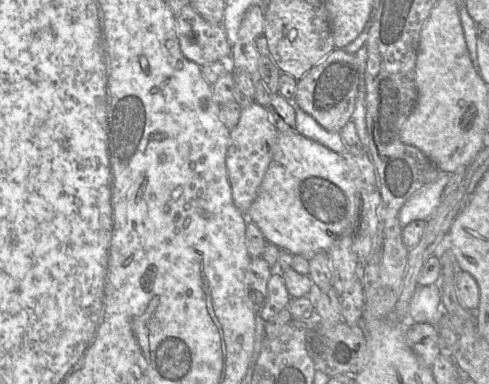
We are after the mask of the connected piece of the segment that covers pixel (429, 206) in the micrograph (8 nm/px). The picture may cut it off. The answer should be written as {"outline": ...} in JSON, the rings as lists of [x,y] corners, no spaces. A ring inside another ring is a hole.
{"outline":[[[441,173],[432,183],[415,192],[402,206],[398,219],[401,227],[416,220],[427,221],[442,201],[442,192],[453,173]]]}

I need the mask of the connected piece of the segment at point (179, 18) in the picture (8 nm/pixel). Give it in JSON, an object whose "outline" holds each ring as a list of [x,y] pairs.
{"outline":[[[190,5],[176,15],[175,32],[183,56],[204,66],[230,59],[232,46],[223,24],[211,24]]]}

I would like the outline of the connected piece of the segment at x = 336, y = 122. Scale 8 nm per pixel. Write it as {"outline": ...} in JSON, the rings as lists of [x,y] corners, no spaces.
{"outline":[[[335,48],[297,82],[293,103],[309,114],[324,129],[339,132],[354,111],[360,79],[359,63],[354,54]]]}

